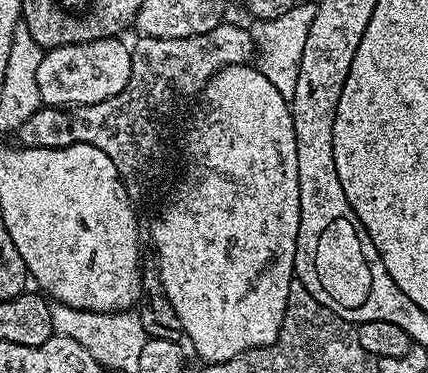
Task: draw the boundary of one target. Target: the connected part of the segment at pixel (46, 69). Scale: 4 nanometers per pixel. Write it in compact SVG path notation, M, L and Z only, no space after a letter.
M115 37L49 48L36 70L36 84L39 86L41 102L47 107L73 109L116 97L116 93L120 93L120 89L128 85L128 77L132 75L131 48L125 47L122 41Z

